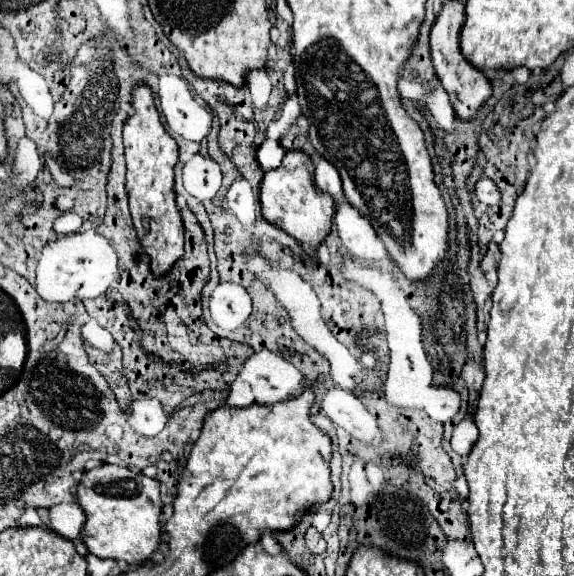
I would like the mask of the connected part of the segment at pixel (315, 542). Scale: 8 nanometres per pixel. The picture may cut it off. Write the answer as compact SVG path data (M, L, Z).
M312 526L306 530L306 546L310 548L312 554L324 554L326 552L326 542L324 542L322 534Z

